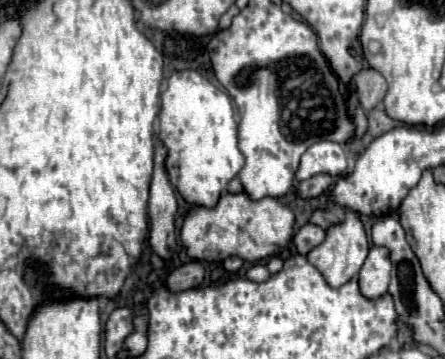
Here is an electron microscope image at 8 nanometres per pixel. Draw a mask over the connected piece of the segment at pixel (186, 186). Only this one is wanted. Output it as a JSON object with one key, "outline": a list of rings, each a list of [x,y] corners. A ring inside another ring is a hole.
{"outline":[[[180,70],[168,78],[168,86],[162,92],[162,110],[160,110],[160,142],[166,146],[166,174],[172,186],[186,198],[188,204],[200,204],[214,208],[222,192],[226,192],[228,182],[242,170],[244,156],[238,148],[238,124],[234,120],[234,108],[230,96],[214,86],[208,78],[196,70]]]}

